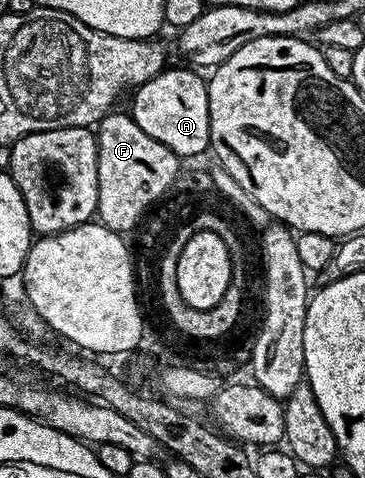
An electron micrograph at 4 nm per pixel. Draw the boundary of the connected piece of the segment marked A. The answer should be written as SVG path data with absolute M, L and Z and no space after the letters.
M168 66L149 82L134 89L135 101L129 107L129 114L161 146L169 146L180 158L199 156L208 151L211 142L211 119L209 118L209 98L207 80L190 67Z

